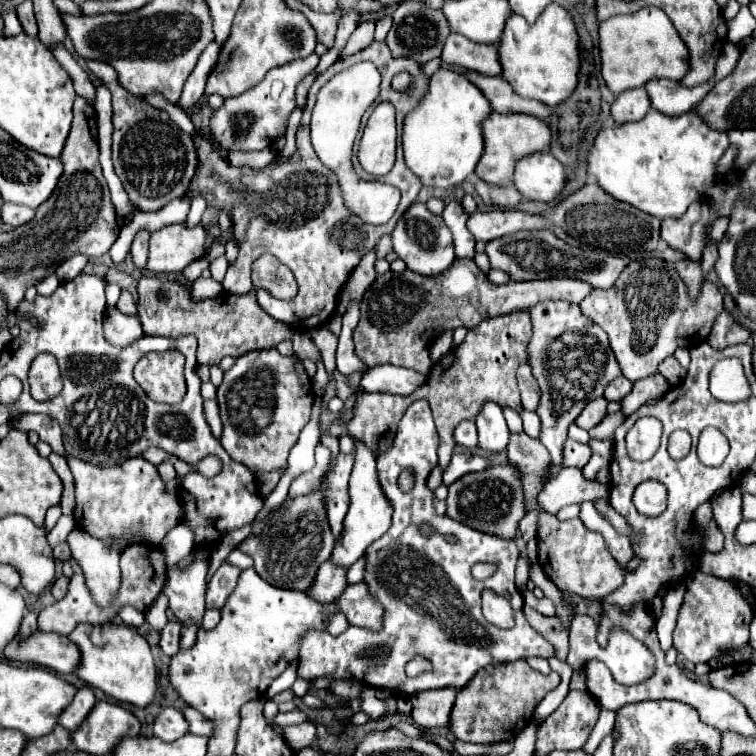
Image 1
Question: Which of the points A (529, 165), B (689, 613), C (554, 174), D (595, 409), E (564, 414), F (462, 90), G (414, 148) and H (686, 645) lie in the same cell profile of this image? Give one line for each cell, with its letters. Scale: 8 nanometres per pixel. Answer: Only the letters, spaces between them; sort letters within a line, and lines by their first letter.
A C
B H
D
E
F G

